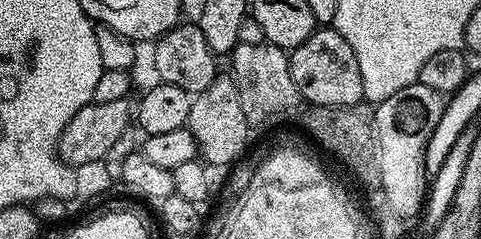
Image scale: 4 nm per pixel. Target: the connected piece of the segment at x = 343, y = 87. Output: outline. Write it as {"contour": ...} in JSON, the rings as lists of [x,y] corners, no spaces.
{"contour":[[[317,28],[306,41],[298,44],[298,48],[290,51],[288,63],[290,64],[290,76],[294,76],[294,84],[298,92],[304,102],[313,107],[318,104],[345,106],[365,101],[362,92],[362,72],[358,69],[358,56],[354,56],[354,48],[350,48],[350,44],[346,44],[346,40],[334,28]]]}

